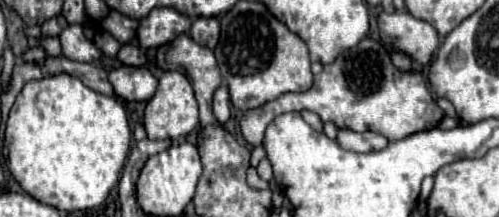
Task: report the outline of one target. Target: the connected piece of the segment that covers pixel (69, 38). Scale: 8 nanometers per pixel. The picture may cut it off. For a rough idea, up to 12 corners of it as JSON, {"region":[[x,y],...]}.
{"region":[[82,25],[60,33],[62,55],[72,61],[94,63],[102,56],[84,37]]}

